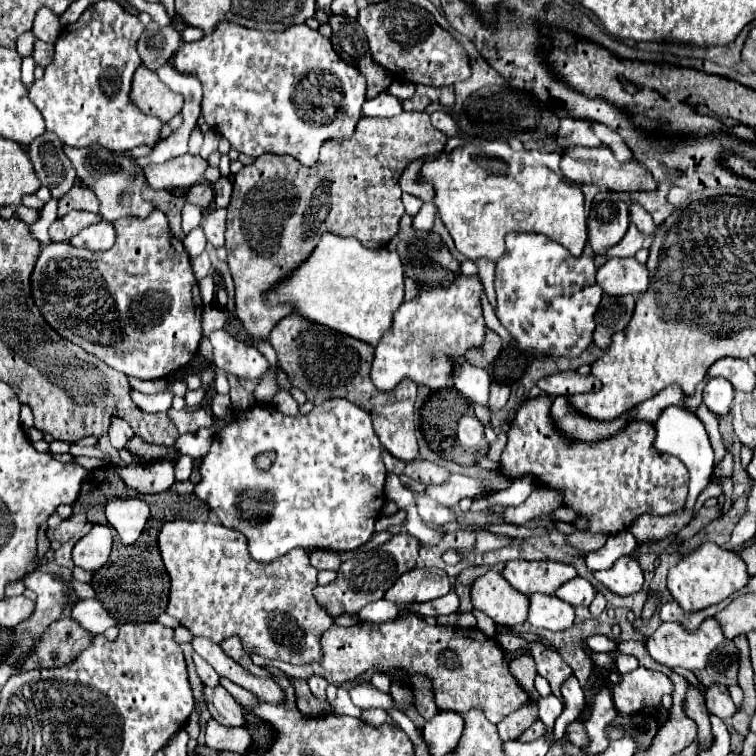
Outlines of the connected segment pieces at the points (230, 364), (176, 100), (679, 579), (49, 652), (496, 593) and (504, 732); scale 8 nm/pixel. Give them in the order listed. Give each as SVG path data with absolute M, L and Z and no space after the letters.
M214 331L210 335L210 343L214 347L214 365L228 375L260 381L272 369L272 365L254 345L246 345L226 331Z
M140 65L134 73L130 101L148 115L156 115L162 123L168 123L182 107L182 97L172 93L164 83L160 83L158 75L144 65Z
M702 543L692 553L684 555L680 563L676 563L668 571L668 591L682 605L684 611L696 611L720 603L730 593L742 589L748 583L748 579L750 577L746 573L746 565L736 553L724 551L716 543Z
M64 617L44 631L42 639L34 645L34 651L24 659L20 671L68 665L90 645L90 641L92 635L84 633L74 619Z
M496 571L478 577L472 583L470 595L472 605L484 611L498 625L522 625L528 617L528 597L512 589L512 585L508 585L508 581Z
M536 703L526 705L524 709L518 709L516 713L508 715L504 721L498 723L498 733L504 741L516 741L520 737L520 733L524 733L534 719L538 719L538 707Z

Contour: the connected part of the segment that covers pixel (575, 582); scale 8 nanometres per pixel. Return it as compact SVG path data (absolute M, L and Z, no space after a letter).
M576 575L572 581L566 581L564 585L560 585L560 589L556 591L556 595L558 595L562 601L574 605L574 607L576 607L576 605L588 607L588 605L592 603L596 591L594 591L594 587L592 587L592 583L590 583L588 579Z

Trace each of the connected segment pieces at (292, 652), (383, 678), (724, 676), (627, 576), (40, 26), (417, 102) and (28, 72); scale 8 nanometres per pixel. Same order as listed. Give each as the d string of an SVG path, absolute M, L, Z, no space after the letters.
M184 519L162 525L158 533L158 547L170 575L168 615L176 617L180 625L190 629L194 635L206 637L214 643L238 635L246 653L258 653L262 657L294 665L318 661L322 657L320 637L334 621L312 595L316 585L316 569L312 569L304 549L292 549L292 553L264 565L262 561L252 561L252 555L248 553L248 539L242 533L236 533L236 529L226 529L224 525L210 521L200 523Z
M376 672L371 677L370 682L379 690L388 692L392 681L387 674Z
M730 641L720 643L718 649L712 651L708 659L708 669L694 671L704 689L710 687L712 683L736 685L736 673L738 673L738 649Z
M620 557L612 569L596 571L594 577L618 595L632 595L642 589L642 569L632 557Z
M42 7L38 9L36 17L34 17L34 27L32 27L32 33L46 41L46 43L54 43L56 37L60 35L62 31L62 25L60 25L60 17L56 13L50 13L48 7Z
M414 95L414 97L406 99L402 105L404 105L404 111L422 111L428 105L428 99L420 97L420 95Z
M32 55L24 57L24 61L22 61L22 81L24 81L24 85L28 85L28 87L34 83L34 67L36 67L34 57L32 57Z

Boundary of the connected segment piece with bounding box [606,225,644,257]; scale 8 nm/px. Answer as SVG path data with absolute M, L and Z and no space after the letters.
M630 225L624 239L614 247L606 249L606 257L634 257L642 249L642 245L644 245L644 235L634 225Z

